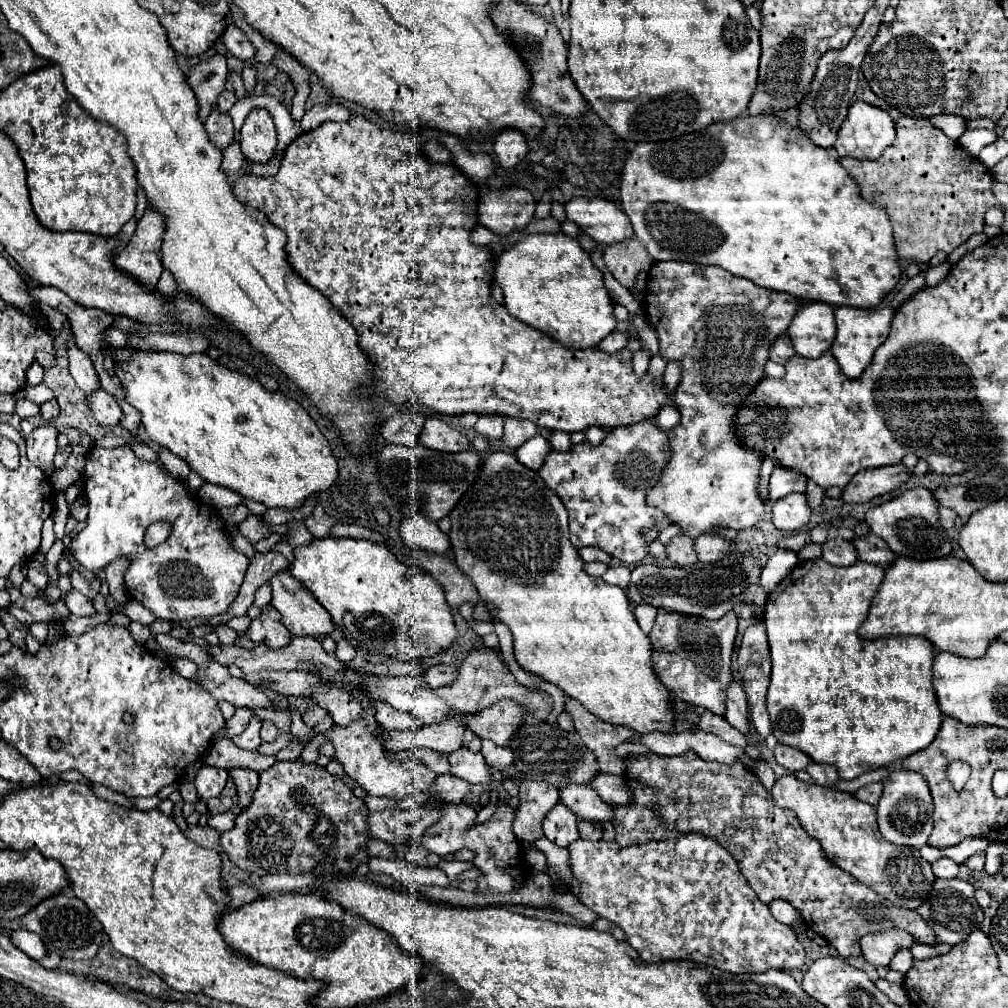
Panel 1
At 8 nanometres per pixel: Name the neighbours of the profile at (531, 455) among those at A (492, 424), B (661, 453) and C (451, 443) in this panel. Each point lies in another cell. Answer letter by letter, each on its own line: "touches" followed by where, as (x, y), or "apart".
A: apart
B: touches (545, 460)
C: apart

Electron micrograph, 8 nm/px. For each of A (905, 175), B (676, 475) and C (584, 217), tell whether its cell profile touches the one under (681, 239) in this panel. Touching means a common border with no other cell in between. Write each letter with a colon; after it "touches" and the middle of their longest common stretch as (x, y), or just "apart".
A: touches (874, 204)
B: touches (732, 274)
C: touches (630, 221)

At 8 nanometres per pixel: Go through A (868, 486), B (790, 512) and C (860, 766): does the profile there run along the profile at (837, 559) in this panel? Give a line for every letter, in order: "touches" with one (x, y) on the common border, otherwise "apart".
A: apart
B: apart
C: touches (838, 566)

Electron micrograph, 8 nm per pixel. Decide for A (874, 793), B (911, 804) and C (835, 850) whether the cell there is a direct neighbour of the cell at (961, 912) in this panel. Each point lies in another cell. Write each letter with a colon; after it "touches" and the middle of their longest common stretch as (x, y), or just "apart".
A: apart
B: apart
C: touches (927, 896)

